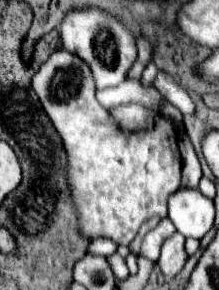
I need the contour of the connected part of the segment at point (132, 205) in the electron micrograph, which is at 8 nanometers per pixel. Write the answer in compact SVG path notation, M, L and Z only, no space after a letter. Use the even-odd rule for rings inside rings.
M63 47L57 49L35 73L33 89L37 91L37 97L45 113L49 115L49 119L53 121L55 129L63 139L67 159L69 159L69 183L71 183L73 203L75 209L79 209L77 211L79 227L85 237L89 239L109 237L119 245L129 245L135 239L143 221L151 219L153 215L167 217L167 199L171 193L179 189L181 183L181 155L177 147L177 133L169 119L157 115L153 125L145 131L137 131L137 133L121 131L111 119L109 111L97 101L95 79L87 63L83 63L83 59L71 55Z

